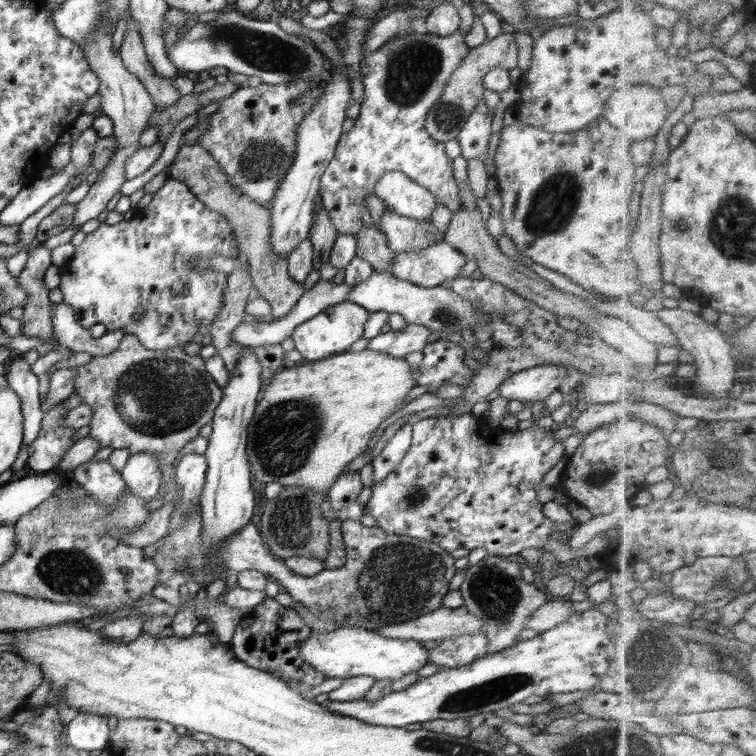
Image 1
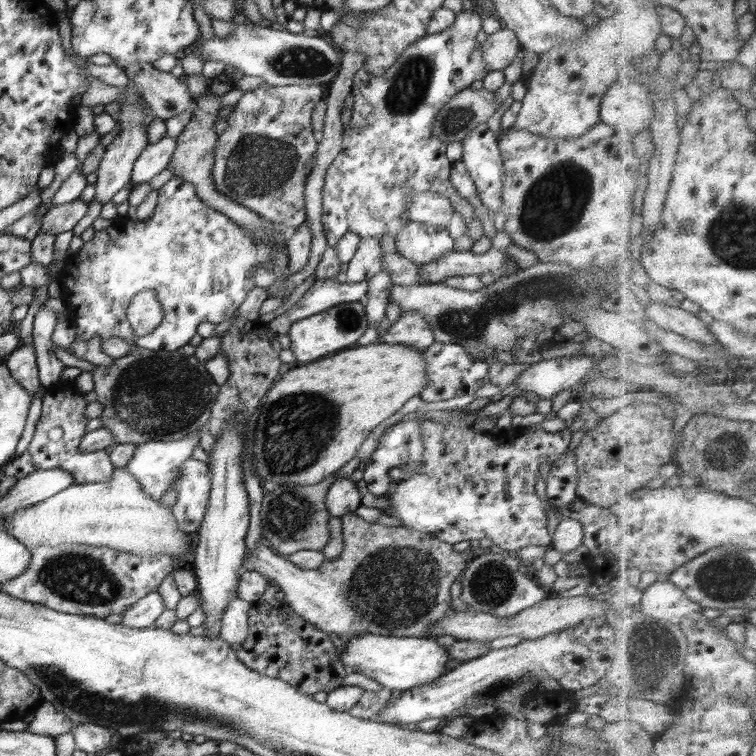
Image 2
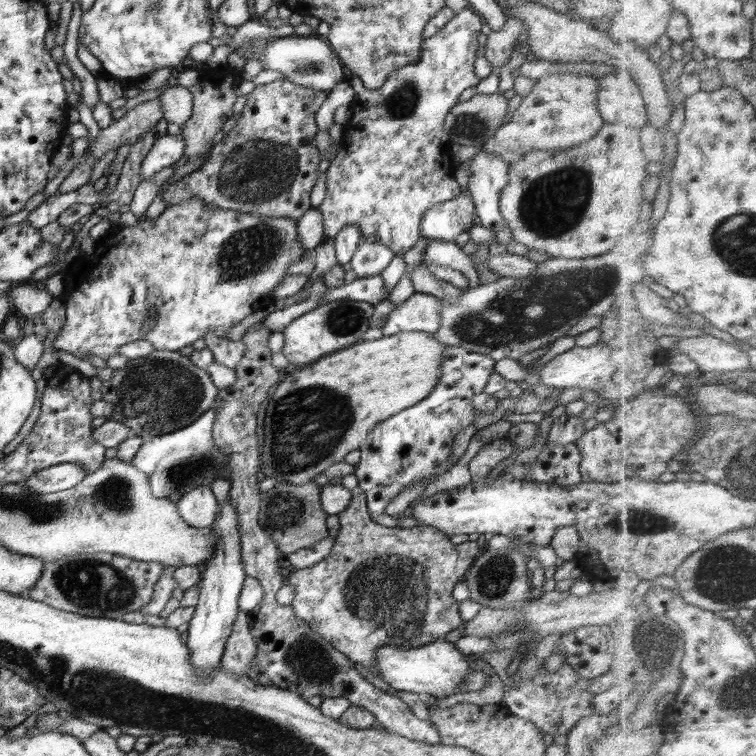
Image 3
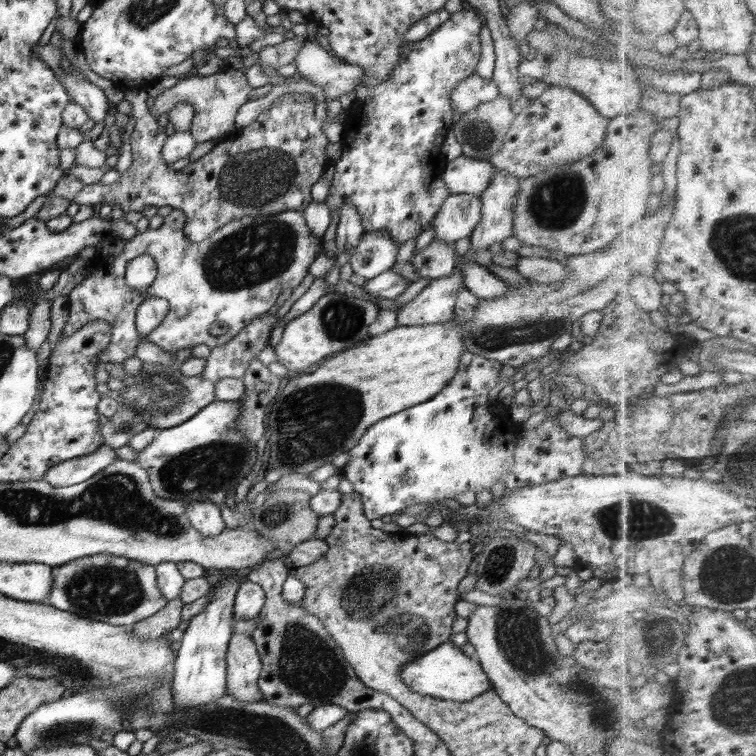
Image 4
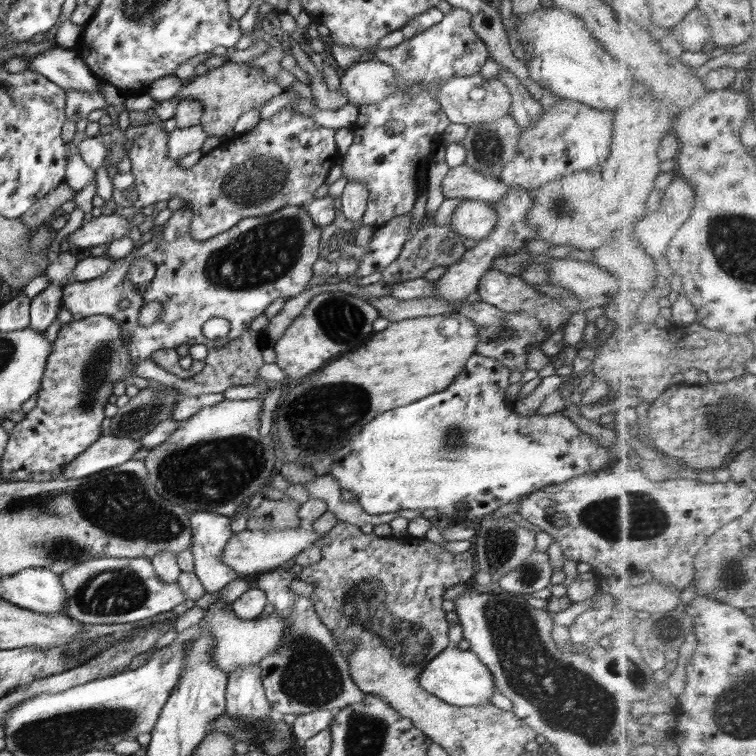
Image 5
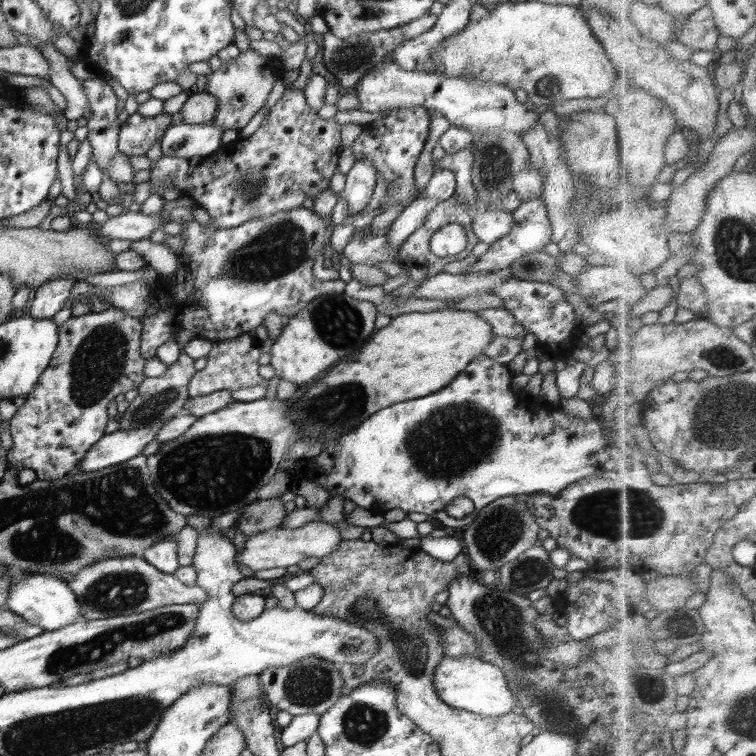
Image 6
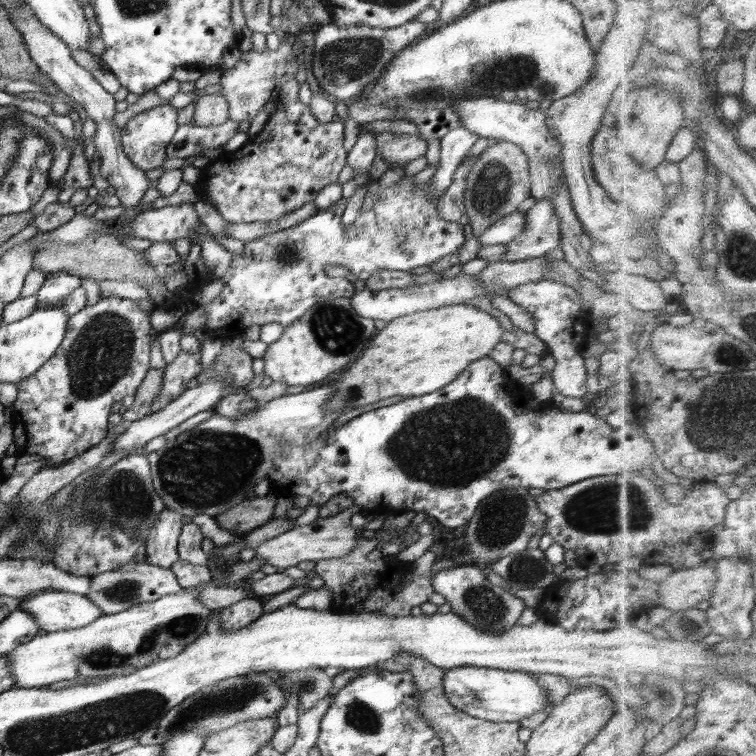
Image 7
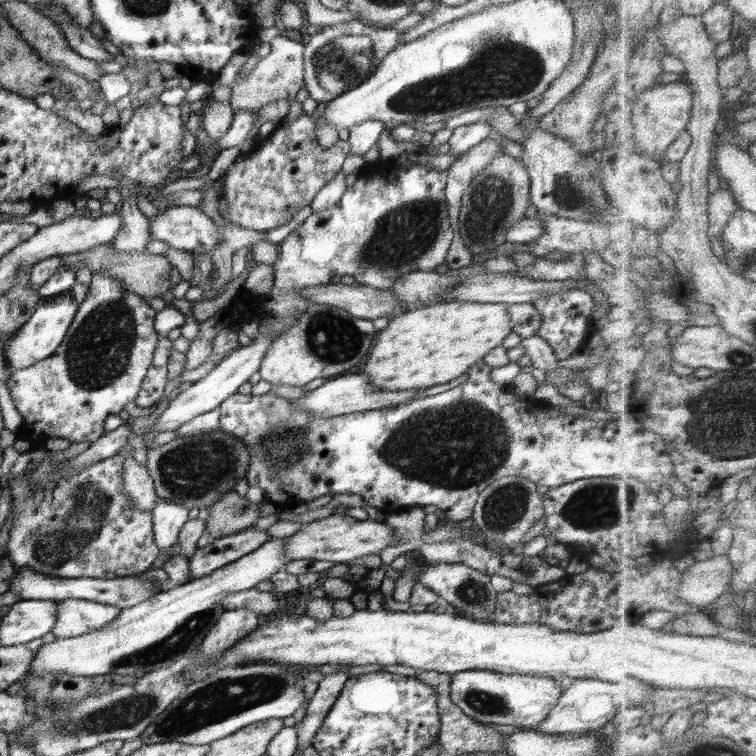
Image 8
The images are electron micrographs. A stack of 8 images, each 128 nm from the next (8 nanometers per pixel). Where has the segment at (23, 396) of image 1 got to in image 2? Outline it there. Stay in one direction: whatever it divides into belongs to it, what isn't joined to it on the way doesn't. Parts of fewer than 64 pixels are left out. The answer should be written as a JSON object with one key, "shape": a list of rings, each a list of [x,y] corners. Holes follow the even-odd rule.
{"shape":[[[20,344],[15,352],[12,352],[4,360],[5,365],[10,370],[10,374],[12,374],[12,378],[16,378],[16,382],[20,382],[20,386],[24,386],[32,395],[41,386],[34,351],[32,346]]]}

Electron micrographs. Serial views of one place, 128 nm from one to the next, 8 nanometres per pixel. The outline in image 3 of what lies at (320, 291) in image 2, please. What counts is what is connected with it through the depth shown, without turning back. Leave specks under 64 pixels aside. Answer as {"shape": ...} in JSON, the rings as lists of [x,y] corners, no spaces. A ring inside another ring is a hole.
{"shape":[[[380,275],[370,276],[368,278],[357,278],[342,284],[338,287],[326,287],[326,291],[322,293],[318,306],[326,302],[332,302],[338,298],[348,298],[352,301],[369,302],[375,304],[380,302],[382,297],[386,296],[388,290],[384,286],[384,278]]]}

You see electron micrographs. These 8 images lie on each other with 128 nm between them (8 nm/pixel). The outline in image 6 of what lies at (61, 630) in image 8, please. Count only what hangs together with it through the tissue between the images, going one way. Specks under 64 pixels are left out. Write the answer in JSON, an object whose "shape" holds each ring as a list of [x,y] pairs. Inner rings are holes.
{"shape":[[[28,573],[9,587],[5,608],[11,610],[25,622],[40,626],[46,632],[58,631],[74,621],[82,619],[80,604],[67,582],[54,575]]]}

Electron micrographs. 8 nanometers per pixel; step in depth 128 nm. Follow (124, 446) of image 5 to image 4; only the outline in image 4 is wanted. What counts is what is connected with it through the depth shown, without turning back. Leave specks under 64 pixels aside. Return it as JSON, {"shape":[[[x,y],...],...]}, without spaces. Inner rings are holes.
{"shape":[[[103,444],[98,450],[94,450],[92,454],[65,460],[50,467],[44,474],[43,479],[50,486],[74,486],[88,480],[88,478],[92,478],[97,472],[100,472],[116,460],[118,460],[116,448]]]}

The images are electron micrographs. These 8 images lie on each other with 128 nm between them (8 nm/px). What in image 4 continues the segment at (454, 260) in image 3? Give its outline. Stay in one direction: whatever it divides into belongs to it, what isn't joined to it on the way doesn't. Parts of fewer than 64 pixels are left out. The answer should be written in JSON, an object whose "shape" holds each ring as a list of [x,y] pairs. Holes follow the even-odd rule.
{"shape":[[[462,263],[465,287],[479,299],[491,299],[504,295],[510,285],[501,280],[488,268],[478,263]]]}

